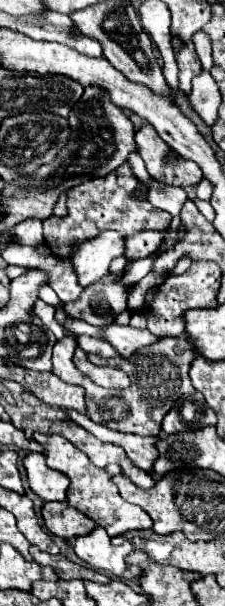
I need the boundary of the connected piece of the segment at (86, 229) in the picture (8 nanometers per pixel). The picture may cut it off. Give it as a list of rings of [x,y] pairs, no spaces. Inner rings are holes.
[[[126,161],[114,173],[108,173],[106,177],[88,179],[76,185],[74,189],[70,189],[68,191],[68,215],[66,217],[52,215],[44,221],[44,239],[50,251],[60,259],[70,259],[78,251],[80,243],[94,239],[104,229],[118,231],[124,237],[130,237],[140,231],[164,231],[172,215],[136,197],[136,189],[140,185],[142,183],[136,179],[136,175],[130,169],[130,163]]]

